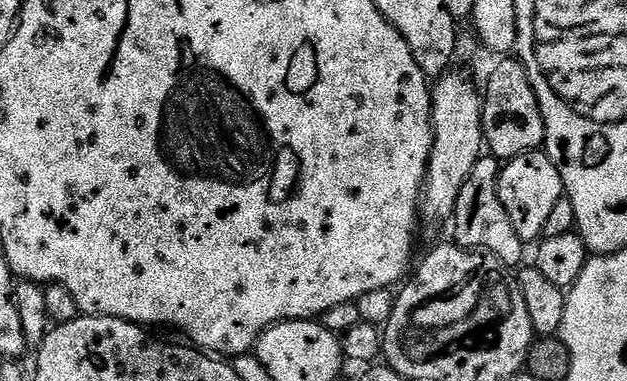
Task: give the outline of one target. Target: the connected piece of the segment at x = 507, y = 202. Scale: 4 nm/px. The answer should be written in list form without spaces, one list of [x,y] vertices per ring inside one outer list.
[[[543,150],[522,153],[518,157],[507,160],[501,166],[498,185],[498,201],[502,201],[502,209],[506,209],[506,217],[510,217],[510,225],[514,225],[514,233],[525,245],[532,245],[543,236],[546,221],[554,205],[565,198],[562,173],[550,161]]]

